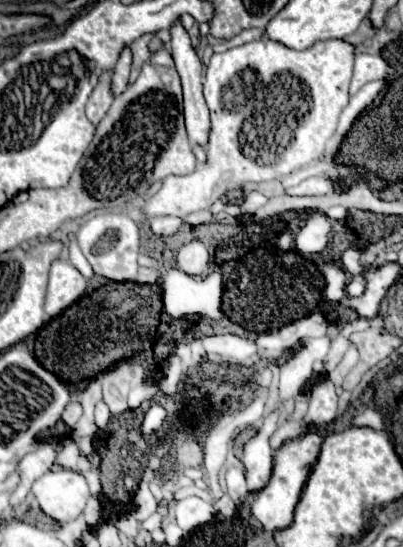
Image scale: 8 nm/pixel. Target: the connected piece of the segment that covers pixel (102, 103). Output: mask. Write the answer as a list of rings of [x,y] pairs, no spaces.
[[[103,71],[87,101],[87,119],[93,125],[97,125],[103,119],[103,115],[107,113],[107,109],[111,107],[111,103],[115,99],[111,93],[111,77],[113,77],[113,71]]]

